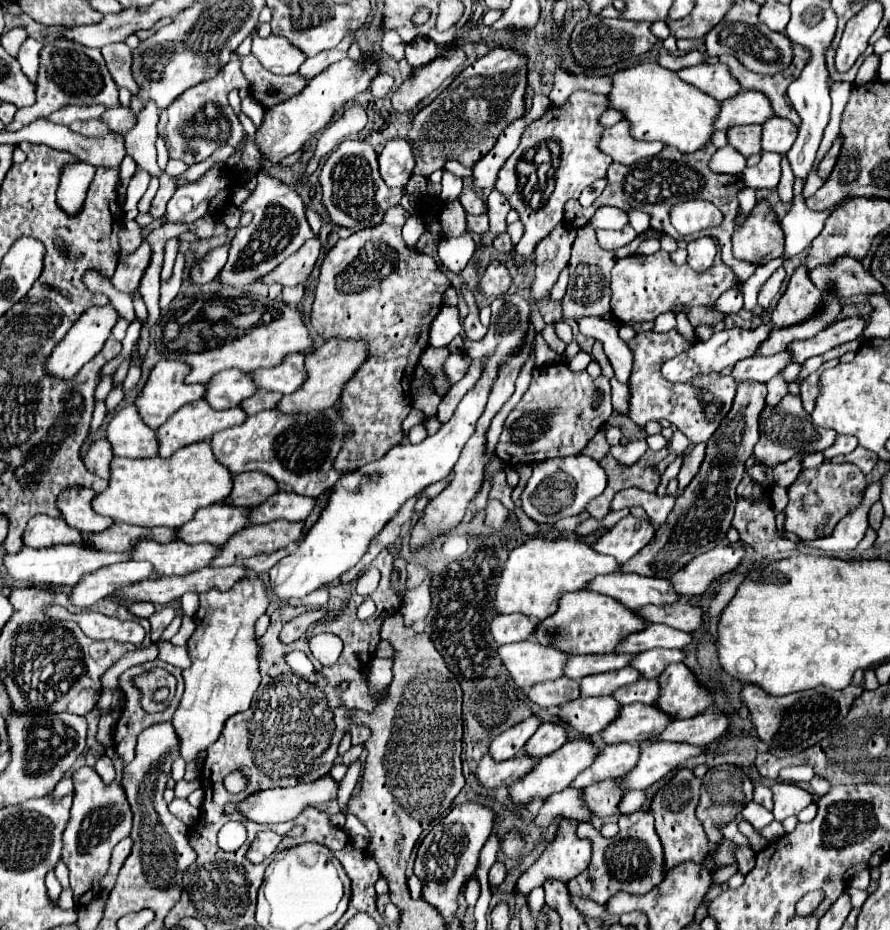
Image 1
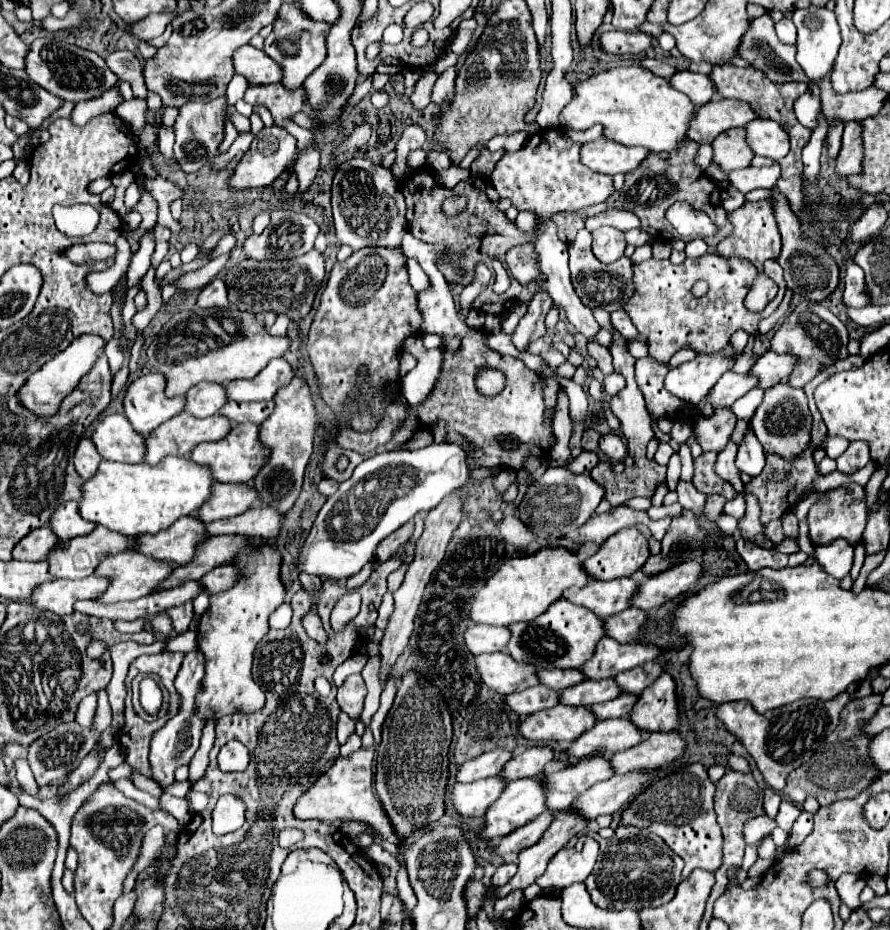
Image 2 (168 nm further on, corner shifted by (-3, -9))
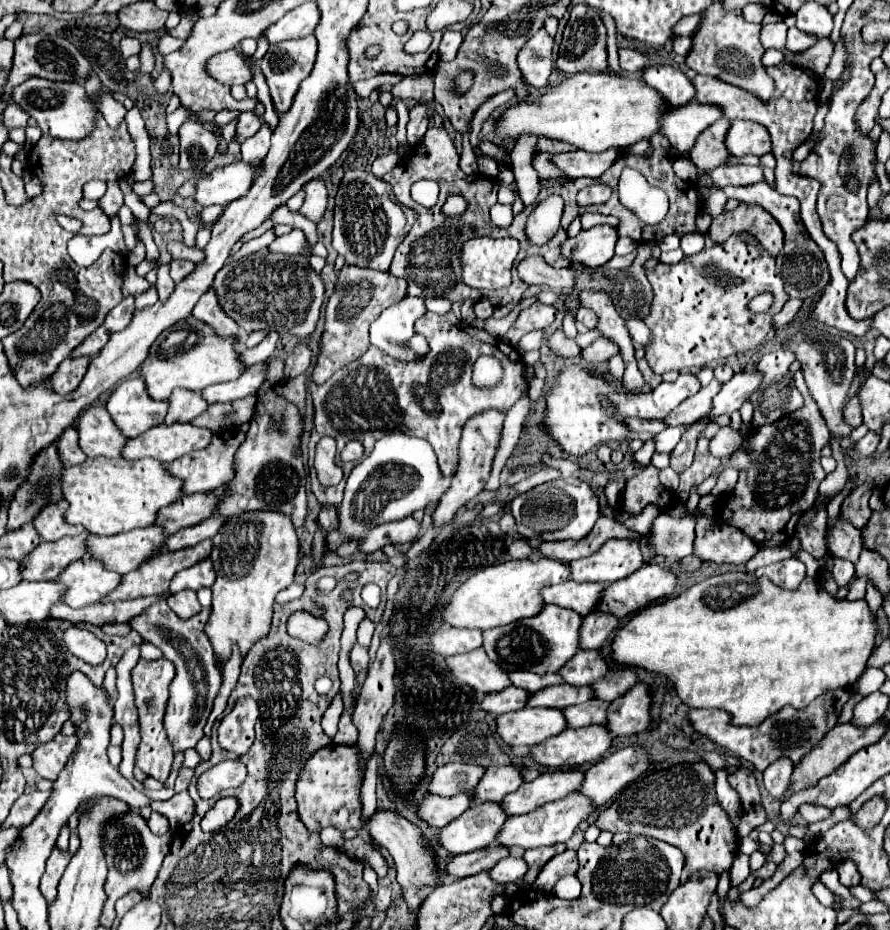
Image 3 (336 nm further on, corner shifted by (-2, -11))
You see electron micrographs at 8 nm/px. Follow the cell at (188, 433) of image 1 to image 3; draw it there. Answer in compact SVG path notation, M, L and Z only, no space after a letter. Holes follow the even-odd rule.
M159 424L149 428L141 436L127 440L127 444L121 450L121 456L127 460L139 460L149 456L163 464L169 464L179 456L205 448L211 436L213 434L205 428L195 428L191 424Z

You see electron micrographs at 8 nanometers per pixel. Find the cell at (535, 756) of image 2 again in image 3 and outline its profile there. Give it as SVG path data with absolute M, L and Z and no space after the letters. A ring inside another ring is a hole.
M491 766L485 770L479 784L471 790L471 798L475 804L483 802L499 802L505 794L515 792L523 782L521 768L517 766Z

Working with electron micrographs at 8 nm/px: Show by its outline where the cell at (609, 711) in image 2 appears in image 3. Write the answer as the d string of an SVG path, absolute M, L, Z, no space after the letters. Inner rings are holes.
M587 700L583 704L571 706L571 708L563 708L563 716L567 722L567 728L583 728L583 726L591 726L591 724L603 724L603 720L607 720L607 704L609 702L601 702L601 700Z

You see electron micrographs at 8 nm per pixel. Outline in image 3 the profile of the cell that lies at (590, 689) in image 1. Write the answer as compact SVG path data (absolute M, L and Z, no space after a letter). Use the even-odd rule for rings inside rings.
M557 684L543 688L539 692L533 692L527 700L529 706L541 706L541 708L557 708L563 710L573 704L581 704L591 700L591 688L575 688L571 684Z

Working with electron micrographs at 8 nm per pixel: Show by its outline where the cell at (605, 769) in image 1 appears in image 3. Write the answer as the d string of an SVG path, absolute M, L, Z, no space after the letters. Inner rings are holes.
M549 770L537 776L533 782L523 782L515 792L501 800L501 808L507 816L527 814L547 802L561 800L575 792L583 782L583 772L579 770Z

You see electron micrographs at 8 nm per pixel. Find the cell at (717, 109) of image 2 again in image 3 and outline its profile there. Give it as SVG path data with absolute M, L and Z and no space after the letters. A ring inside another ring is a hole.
M691 100L689 104L669 108L661 114L659 134L663 134L681 154L687 154L687 148L695 144L695 136L699 136L703 128L711 126L721 116L719 108L711 104L695 104L695 100Z

